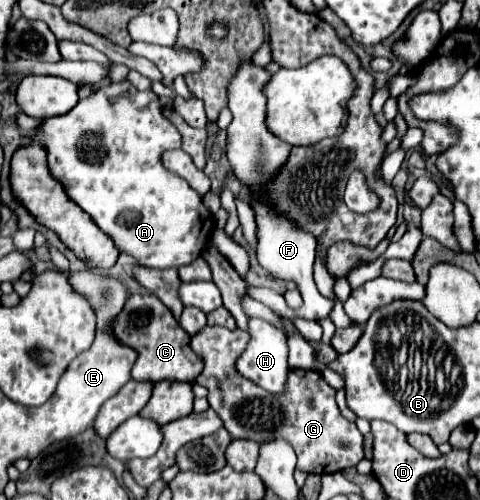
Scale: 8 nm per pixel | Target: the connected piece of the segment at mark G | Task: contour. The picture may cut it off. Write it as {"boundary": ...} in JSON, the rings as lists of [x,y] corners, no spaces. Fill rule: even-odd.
{"boundary":[[[204,327],[198,335],[190,339],[192,351],[204,361],[202,373],[212,373],[216,381],[208,385],[208,403],[220,415],[232,439],[252,439],[260,445],[272,439],[286,439],[298,455],[296,469],[318,475],[344,471],[364,459],[362,433],[356,429],[354,423],[340,415],[338,405],[334,401],[336,391],[322,379],[320,373],[292,369],[288,373],[288,387],[284,389],[284,395],[270,395],[252,381],[238,377],[234,369],[236,355],[242,355],[246,345],[248,345],[246,331],[226,327]],[[340,441],[346,441],[348,445],[340,447]]]}

